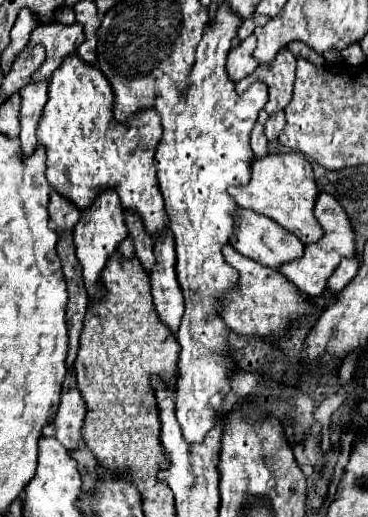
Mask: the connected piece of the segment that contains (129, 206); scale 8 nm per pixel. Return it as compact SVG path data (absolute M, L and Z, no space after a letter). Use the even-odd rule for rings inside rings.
M74 54L66 56L64 62L54 70L50 86L48 86L48 102L44 106L40 124L38 124L38 142L46 148L46 178L50 186L66 196L72 204L76 204L80 210L86 210L94 198L104 192L104 188L112 188L118 192L120 202L126 210L132 210L140 214L144 226L148 232L156 234L164 230L168 224L166 210L164 210L164 198L160 194L158 178L156 178L156 160L154 152L162 138L162 124L156 108L146 108L144 112L136 112L136 116L130 116L126 122L118 122L112 114L114 94L110 88L110 82L106 76L90 64L84 64Z

